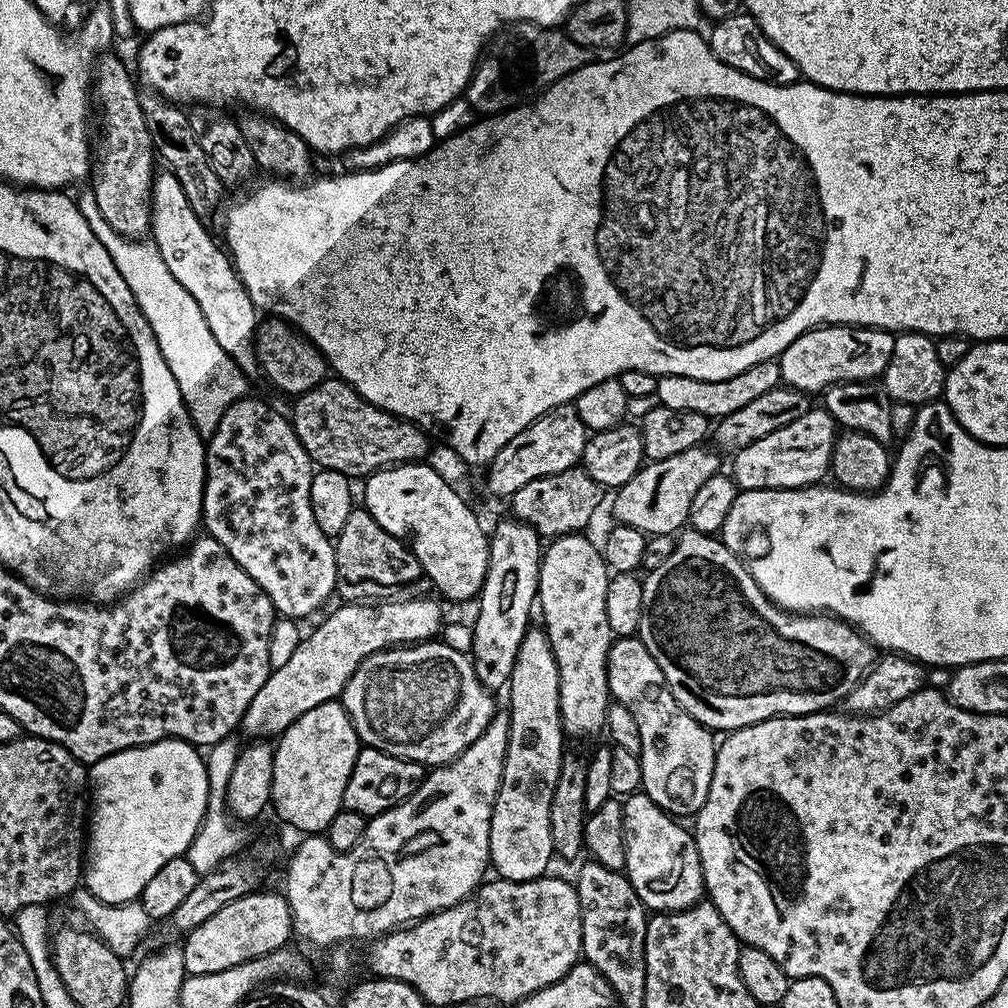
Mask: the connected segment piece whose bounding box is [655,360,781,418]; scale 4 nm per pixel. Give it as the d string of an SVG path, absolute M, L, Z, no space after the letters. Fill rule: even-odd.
M763 360L742 370L742 374L734 374L734 378L725 380L699 380L686 378L682 374L661 376L656 381L655 399L662 408L719 418L734 414L734 410L742 410L742 406L747 406L748 403L754 402L754 398L766 394L766 390L774 390L780 383L779 363L776 360Z

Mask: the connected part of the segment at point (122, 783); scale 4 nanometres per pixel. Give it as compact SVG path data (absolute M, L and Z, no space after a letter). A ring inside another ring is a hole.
M159 740L153 744L144 744L141 748L127 748L121 752L110 754L98 763L88 768L88 782L90 785L90 827L86 832L86 859L82 869L82 884L96 899L108 904L125 904L135 901L141 890L176 856L184 856L190 842L196 836L200 823L208 810L208 766L203 755L198 753L197 745L188 744L185 740Z

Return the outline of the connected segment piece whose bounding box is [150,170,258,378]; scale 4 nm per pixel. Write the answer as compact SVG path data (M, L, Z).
M167 170L157 171L152 182L152 226L150 229L151 243L156 245L158 254L162 254L162 262L166 262L170 274L178 278L182 290L198 302L198 310L202 310L202 318L206 318L206 326L210 326L210 334L214 334L218 346L226 350L228 357L236 362L245 377L252 378L257 375L256 362L256 325L258 323L258 310L244 288L236 269L225 249L212 241L210 233L204 229L205 221L194 214L190 202L186 202L186 190L182 190L182 182L174 178L174 174Z

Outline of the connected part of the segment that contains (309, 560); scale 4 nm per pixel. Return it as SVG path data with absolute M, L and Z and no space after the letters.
M241 398L235 400L232 405L222 414L218 426L212 435L207 437L204 449L204 511L202 513L202 524L207 535L213 536L217 542L227 550L230 558L262 586L262 590L270 598L277 613L281 617L291 618L297 622L303 621L303 616L308 616L311 612L316 612L331 596L336 592L336 545L326 534L322 534L322 529L318 527L318 522L314 522L314 510L310 506L310 482L314 465L311 458L306 454L298 434L292 429L291 419L280 412L275 412L264 400L248 400Z

